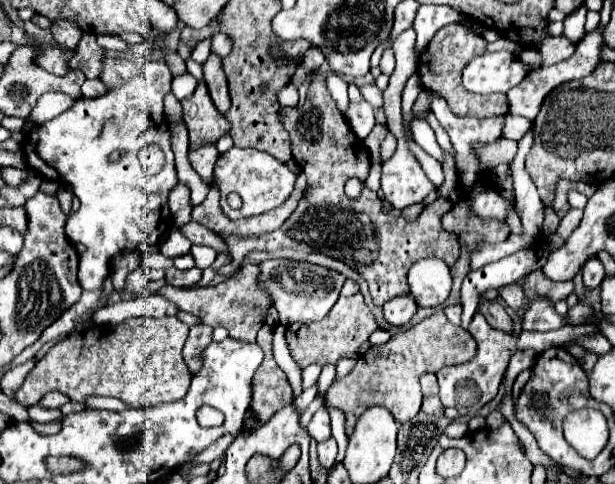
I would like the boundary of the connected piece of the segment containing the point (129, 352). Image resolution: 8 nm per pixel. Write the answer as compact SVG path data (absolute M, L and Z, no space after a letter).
M146 316L136 317L136 319L126 319L126 321L118 323L118 325L94 325L92 329L86 329L86 331L80 333L80 335L70 335L70 337L58 341L58 343L36 363L36 367L28 373L24 385L22 385L22 387L18 389L18 393L16 393L16 401L18 401L20 405L24 405L24 407L30 407L30 405L36 405L48 391L60 391L60 393L68 395L70 401L78 401L78 403L84 403L84 401L86 401L88 397L92 397L92 395L98 395L98 397L116 397L116 399L126 401L126 403L132 405L132 407L152 407L152 405L166 403L166 401L178 401L178 399L184 397L184 393L188 393L188 385L190 385L190 381L192 381L192 373L190 373L190 369L188 369L188 365L186 365L186 361L184 361L184 357L182 357L182 347L184 347L186 339L188 339L189 330L190 327L176 317L152 318Z

